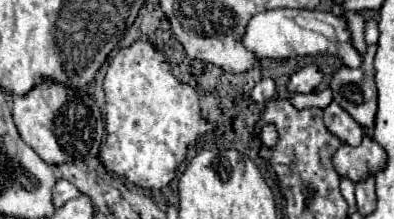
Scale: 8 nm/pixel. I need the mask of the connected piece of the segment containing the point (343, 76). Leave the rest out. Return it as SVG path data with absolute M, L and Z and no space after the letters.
M377 44L367 46L363 64L359 68L341 66L329 84L333 102L337 102L363 128L373 128L377 114L377 88L373 80L375 52Z

